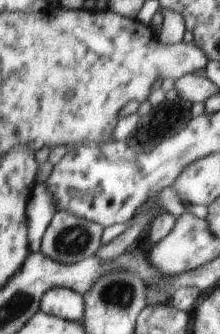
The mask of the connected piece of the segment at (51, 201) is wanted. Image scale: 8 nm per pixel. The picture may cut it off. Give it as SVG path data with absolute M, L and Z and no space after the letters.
M36 183L29 200L27 222L29 223L29 247L38 252L41 240L55 215L55 199L45 183Z

